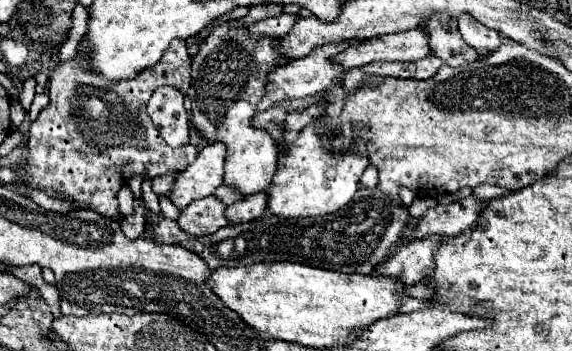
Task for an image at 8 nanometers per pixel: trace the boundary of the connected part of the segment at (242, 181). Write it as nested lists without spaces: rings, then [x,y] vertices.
[[[231,20],[215,26],[211,34],[199,44],[197,56],[193,56],[189,86],[191,114],[203,138],[209,142],[221,140],[227,144],[225,184],[233,184],[243,196],[265,192],[277,172],[277,158],[281,148],[269,136],[269,132],[255,128],[251,118],[257,114],[257,104],[265,94],[267,74],[287,62],[289,58],[277,50],[277,38],[255,38],[249,32],[249,24],[233,26]]]

